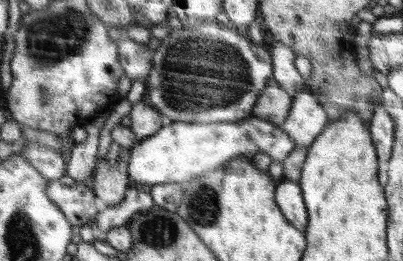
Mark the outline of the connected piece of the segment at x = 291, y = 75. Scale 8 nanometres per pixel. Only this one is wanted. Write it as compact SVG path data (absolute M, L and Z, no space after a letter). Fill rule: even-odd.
M273 40L270 45L265 46L273 59L273 79L293 96L304 89L306 82L298 73L294 61L296 55L283 43Z

